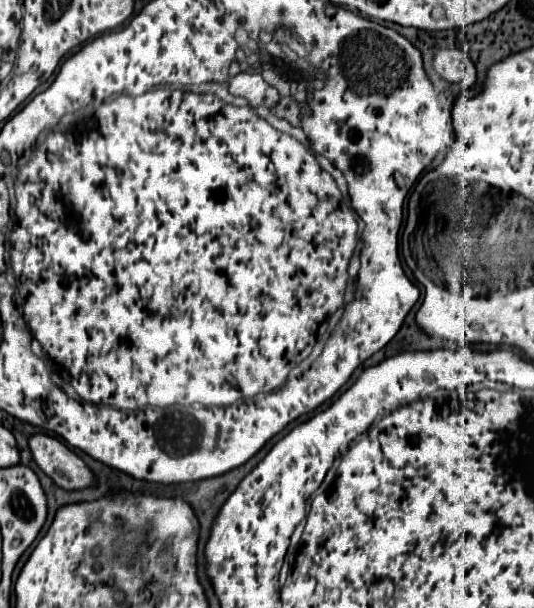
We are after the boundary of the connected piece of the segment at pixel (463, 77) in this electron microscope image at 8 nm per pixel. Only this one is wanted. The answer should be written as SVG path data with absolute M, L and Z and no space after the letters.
M439 49L433 55L433 67L451 83L461 83L465 87L475 83L475 65L461 49Z

